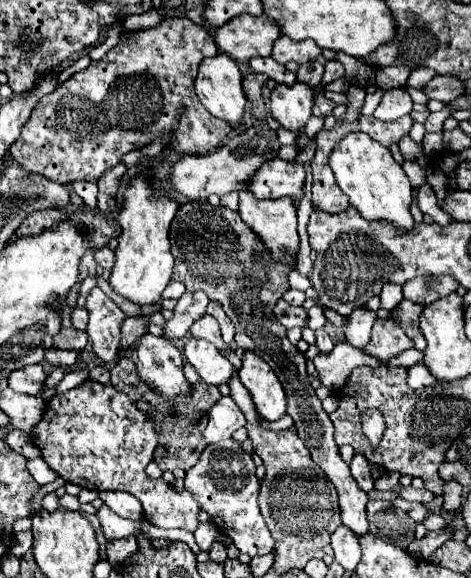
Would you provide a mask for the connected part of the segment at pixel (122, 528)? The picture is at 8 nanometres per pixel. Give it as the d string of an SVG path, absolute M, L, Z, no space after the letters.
M101 505L99 513L97 513L99 521L101 521L101 529L103 529L103 535L107 541L111 539L121 539L121 537L127 537L127 535L139 535L137 531L143 529L145 537L149 539L157 539L157 537L167 537L167 539L177 539L177 529L171 529L171 531L165 531L165 529L159 529L159 527L151 527L151 523L147 523L145 519L143 521L129 521L129 519L123 519L119 517L117 513L113 513L107 505Z

